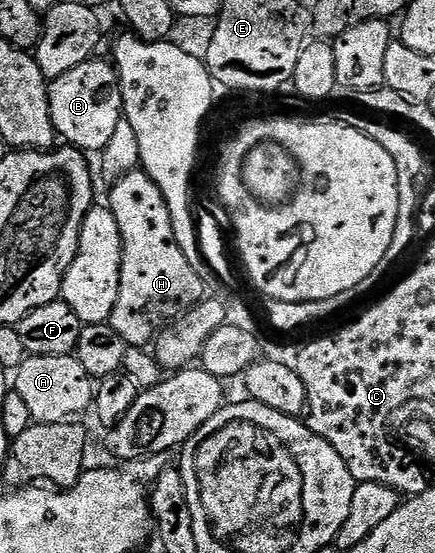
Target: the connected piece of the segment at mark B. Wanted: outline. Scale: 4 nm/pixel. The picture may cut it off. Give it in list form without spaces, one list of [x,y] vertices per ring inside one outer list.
[[[101,57],[89,59],[76,65],[68,73],[53,80],[50,88],[50,112],[52,125],[67,144],[77,147],[83,153],[101,153],[112,141],[116,125],[124,120],[122,114],[122,94],[118,84],[118,73],[113,62],[106,63]]]

